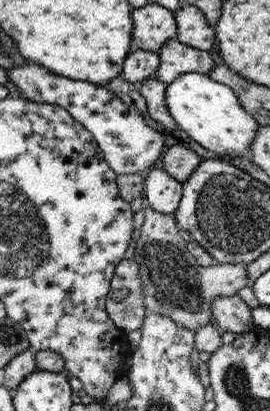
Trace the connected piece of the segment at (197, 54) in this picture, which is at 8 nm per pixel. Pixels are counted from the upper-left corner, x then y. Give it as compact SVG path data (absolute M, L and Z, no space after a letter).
M175 38L166 40L156 53L159 56L159 64L153 78L164 85L170 84L174 78L178 78L182 74L208 76L210 70L215 66L208 51L185 46L177 42Z

